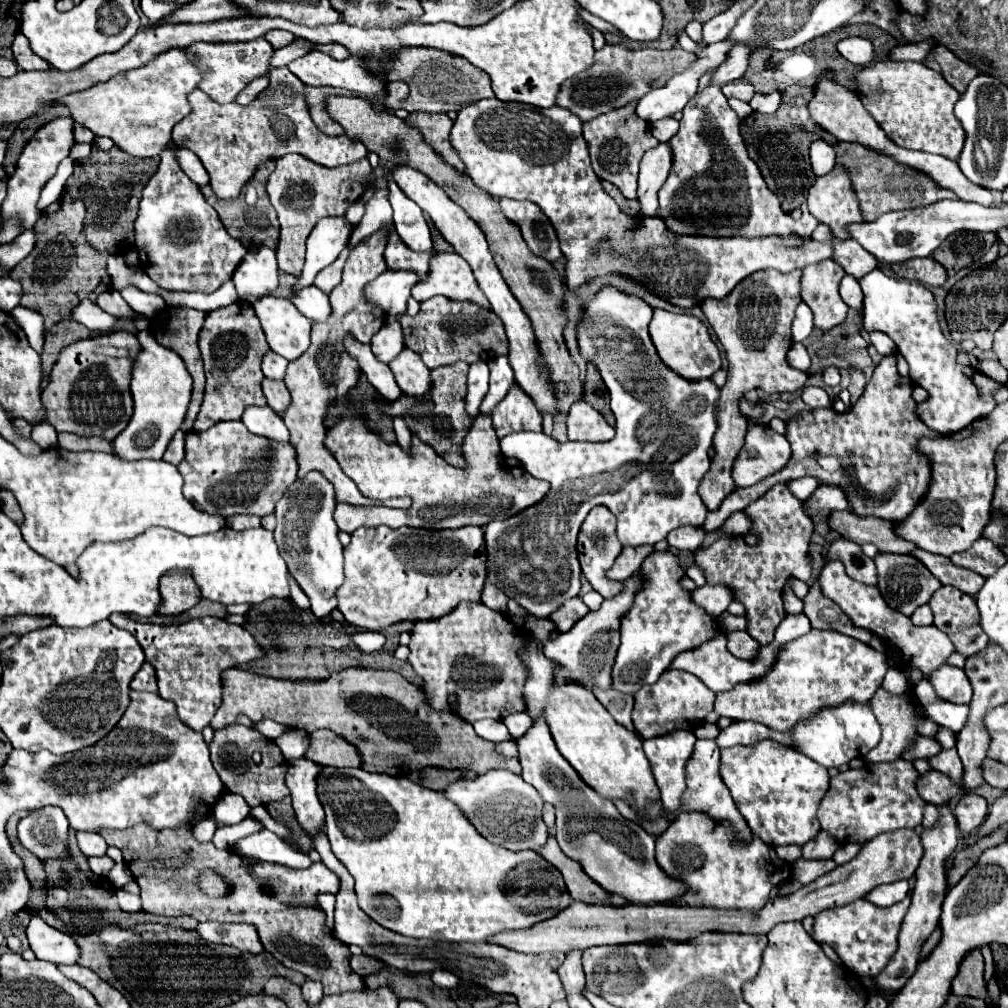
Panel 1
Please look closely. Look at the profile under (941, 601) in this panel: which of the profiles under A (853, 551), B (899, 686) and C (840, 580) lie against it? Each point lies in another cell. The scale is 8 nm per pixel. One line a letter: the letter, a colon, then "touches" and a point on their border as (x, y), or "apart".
A: apart
B: apart
C: touches (946, 635)

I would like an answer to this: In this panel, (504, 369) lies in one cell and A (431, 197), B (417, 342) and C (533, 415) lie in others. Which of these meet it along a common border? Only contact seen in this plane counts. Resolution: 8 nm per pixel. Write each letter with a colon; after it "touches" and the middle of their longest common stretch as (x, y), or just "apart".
A: touches (511, 368)
B: touches (496, 357)
C: touches (501, 399)

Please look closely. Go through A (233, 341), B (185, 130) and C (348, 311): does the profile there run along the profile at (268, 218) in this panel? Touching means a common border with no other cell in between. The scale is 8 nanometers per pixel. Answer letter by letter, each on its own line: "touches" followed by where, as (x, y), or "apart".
A: apart
B: touches (221, 197)
C: apart

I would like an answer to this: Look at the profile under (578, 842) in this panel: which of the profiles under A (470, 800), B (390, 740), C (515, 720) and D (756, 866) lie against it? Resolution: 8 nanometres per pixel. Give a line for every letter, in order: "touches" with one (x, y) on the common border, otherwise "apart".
A: touches (533, 786)
B: touches (520, 765)
C: touches (526, 730)
D: touches (668, 874)

